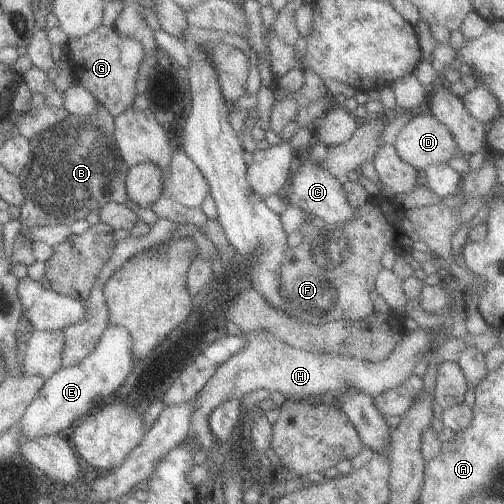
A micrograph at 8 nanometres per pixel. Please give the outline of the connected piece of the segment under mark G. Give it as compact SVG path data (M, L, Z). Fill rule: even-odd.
M100 25L84 36L68 37L68 58L74 82L81 84L111 115L118 118L136 98L138 67L146 52L140 42L130 36L120 36L113 26Z

